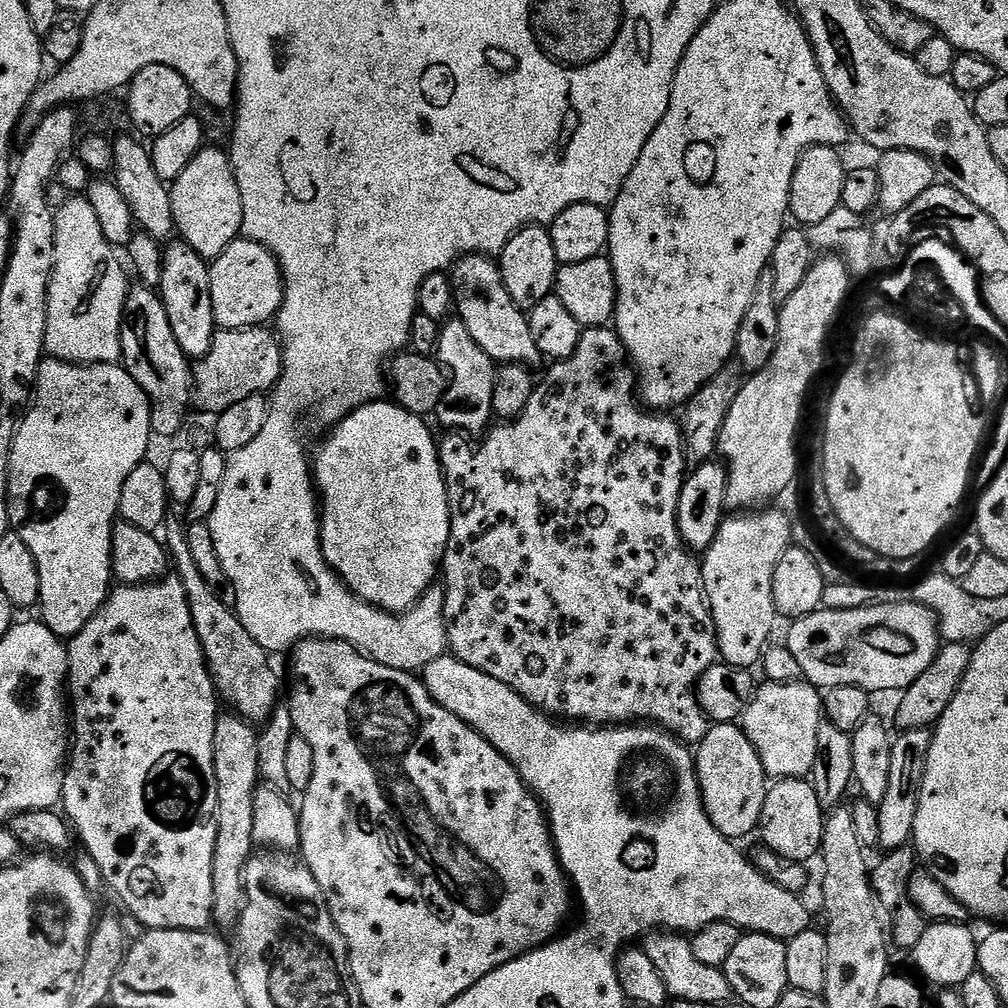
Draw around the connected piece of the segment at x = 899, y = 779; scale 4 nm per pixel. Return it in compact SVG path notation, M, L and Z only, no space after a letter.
M910 728L899 735L892 741L889 789L886 790L886 798L878 806L878 822L882 826L879 847L884 850L905 847L912 839L914 818L918 818L922 780L926 774L926 758L930 758L932 745L932 732L926 728Z

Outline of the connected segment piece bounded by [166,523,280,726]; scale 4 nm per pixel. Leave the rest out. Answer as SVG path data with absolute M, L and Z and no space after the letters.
M169 523L166 528L166 547L171 563L174 565L175 575L179 576L182 586L186 590L186 598L190 602L190 614L194 618L194 630L198 634L198 642L204 651L204 659L208 665L208 673L212 675L212 683L216 685L217 693L229 704L231 711L242 719L251 722L253 725L260 726L272 717L272 711L277 708L278 700L276 695L280 692L280 680L276 677L276 672L272 669L270 654L254 638L250 638L246 626L236 617L235 611L219 596L217 589L209 584L207 578L198 570L193 556L190 554L188 545L188 533L185 525Z

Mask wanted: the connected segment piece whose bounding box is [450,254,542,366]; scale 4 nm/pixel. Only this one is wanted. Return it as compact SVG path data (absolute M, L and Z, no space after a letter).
M469 254L456 261L450 272L452 289L456 295L458 319L474 337L474 342L486 350L497 365L522 364L533 366L541 363L542 357L530 334L530 322L525 309L519 308L502 282L499 263L484 254Z

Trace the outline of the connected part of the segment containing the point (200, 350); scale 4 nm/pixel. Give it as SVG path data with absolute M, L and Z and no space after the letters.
M176 238L164 248L164 270L159 286L161 300L166 306L166 315L174 329L178 346L188 355L189 361L199 362L212 351L218 325L214 318L214 306L210 298L209 261L203 260L198 253Z

